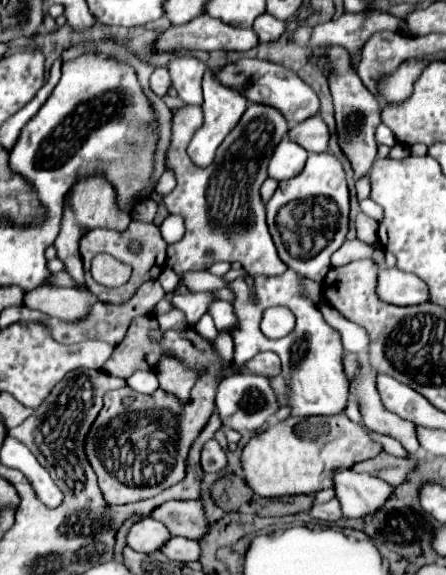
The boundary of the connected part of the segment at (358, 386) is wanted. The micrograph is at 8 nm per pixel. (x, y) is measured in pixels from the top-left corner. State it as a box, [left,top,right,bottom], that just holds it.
[351,362,419,452]

